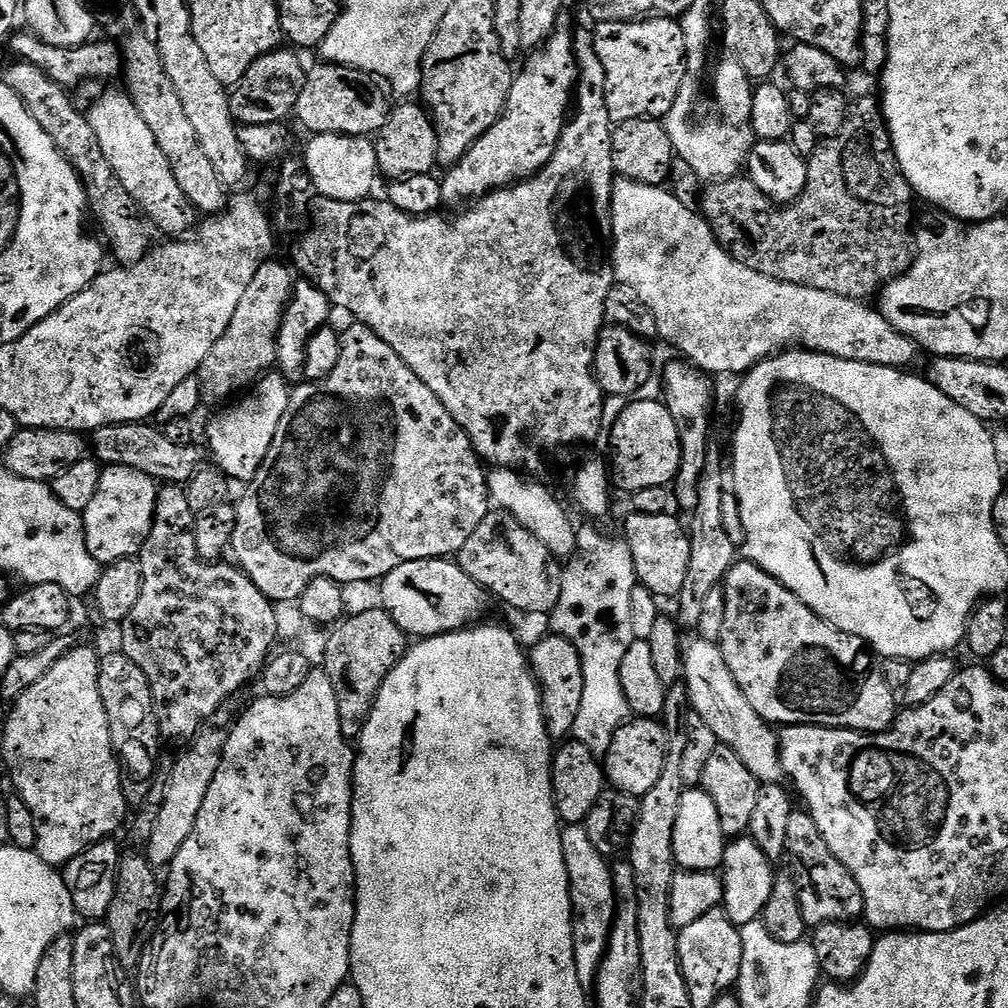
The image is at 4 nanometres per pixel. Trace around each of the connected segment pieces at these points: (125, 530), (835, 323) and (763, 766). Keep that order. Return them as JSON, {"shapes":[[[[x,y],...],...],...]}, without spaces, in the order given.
{"shapes":[[[[114,466],[101,471],[98,490],[94,498],[90,498],[90,506],[86,506],[82,513],[86,546],[100,565],[139,557],[152,529],[157,491],[157,481],[133,468]]],[[[617,179],[612,186],[612,241],[610,244],[610,259],[612,269],[616,271],[617,281],[629,292],[634,293],[642,303],[654,314],[654,322],[660,331],[659,339],[665,340],[668,344],[673,344],[677,348],[679,355],[685,361],[691,362],[697,368],[701,368],[706,373],[717,374],[716,372],[740,372],[747,374],[752,371],[761,361],[770,360],[773,356],[780,355],[785,350],[800,349],[809,352],[821,352],[827,356],[833,356],[839,360],[853,360],[854,362],[866,362],[867,364],[881,364],[887,368],[907,369],[907,364],[912,364],[916,360],[918,345],[909,336],[894,330],[890,322],[875,307],[867,308],[869,305],[862,300],[852,300],[848,296],[830,294],[826,290],[814,290],[806,286],[794,286],[790,282],[782,282],[770,278],[766,274],[758,274],[750,270],[742,262],[738,262],[734,257],[728,255],[728,251],[718,242],[714,230],[708,225],[708,221],[696,216],[675,196],[672,192],[667,192],[667,187],[654,184],[639,184],[637,180]]],[[[699,638],[693,639],[694,642],[691,645],[690,643],[684,649],[684,674],[682,677],[683,683],[687,685],[688,688],[688,696],[689,702],[691,704],[691,711],[695,713],[697,716],[700,715],[700,720],[705,724],[706,727],[709,728],[710,731],[713,732],[714,735],[717,736],[719,743],[723,745],[725,748],[729,748],[730,750],[734,750],[734,754],[738,754],[738,758],[742,758],[742,762],[746,762],[746,770],[750,770],[750,774],[754,774],[754,778],[759,780],[761,785],[765,784],[780,784],[783,781],[783,776],[785,779],[786,776],[786,765],[782,759],[782,747],[780,748],[780,744],[776,741],[776,736],[771,727],[764,723],[764,719],[760,717],[759,714],[754,710],[754,706],[750,706],[750,702],[746,702],[746,694],[742,694],[742,690],[737,686],[734,682],[734,674],[730,674],[730,666],[726,666],[726,658],[720,652],[719,644],[712,644],[709,640],[702,640]]]]}

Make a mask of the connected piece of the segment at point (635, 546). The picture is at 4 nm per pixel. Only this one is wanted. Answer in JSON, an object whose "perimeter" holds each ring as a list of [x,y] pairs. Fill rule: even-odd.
{"perimeter":[[[633,511],[632,517],[624,524],[622,538],[630,546],[634,558],[637,581],[644,584],[656,596],[679,597],[682,584],[686,582],[686,572],[690,570],[692,557],[692,537],[676,521],[675,515],[646,514]]]}

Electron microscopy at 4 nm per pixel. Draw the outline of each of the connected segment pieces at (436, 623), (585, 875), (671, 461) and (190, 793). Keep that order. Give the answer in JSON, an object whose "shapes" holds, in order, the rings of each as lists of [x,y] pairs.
{"shapes":[[[[448,558],[406,562],[384,577],[379,588],[379,603],[409,638],[462,632],[481,619],[479,616],[487,610],[490,601],[489,593],[480,588],[478,582],[474,582],[474,578],[470,578],[470,574],[466,574],[459,564]]],[[[569,824],[560,833],[562,854],[566,858],[568,885],[572,891],[572,933],[574,934],[574,962],[578,978],[585,986],[591,985],[608,950],[608,936],[616,915],[616,892],[612,888],[609,861],[598,851],[588,836],[587,827]]],[[[629,401],[618,416],[610,434],[612,446],[612,480],[628,494],[643,489],[669,487],[681,466],[681,440],[677,424],[666,404],[661,401]]],[[[208,726],[200,735],[191,741],[189,752],[176,760],[169,778],[169,788],[164,792],[164,801],[158,804],[154,834],[146,845],[146,855],[154,866],[171,865],[172,860],[182,850],[186,838],[190,838],[190,830],[194,830],[194,822],[198,822],[198,810],[202,810],[202,802],[206,802],[206,790],[210,790],[210,782],[214,782],[214,774],[218,774],[220,758],[224,754],[225,729]]]]}

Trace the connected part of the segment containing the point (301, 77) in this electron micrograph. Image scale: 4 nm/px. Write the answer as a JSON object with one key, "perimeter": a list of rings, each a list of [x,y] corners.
{"perimeter":[[[278,48],[264,56],[260,56],[251,64],[250,69],[243,75],[238,85],[229,95],[232,118],[239,125],[270,125],[283,123],[286,116],[295,111],[297,98],[305,86],[307,80],[307,69],[304,68],[297,51],[290,48]]]}

